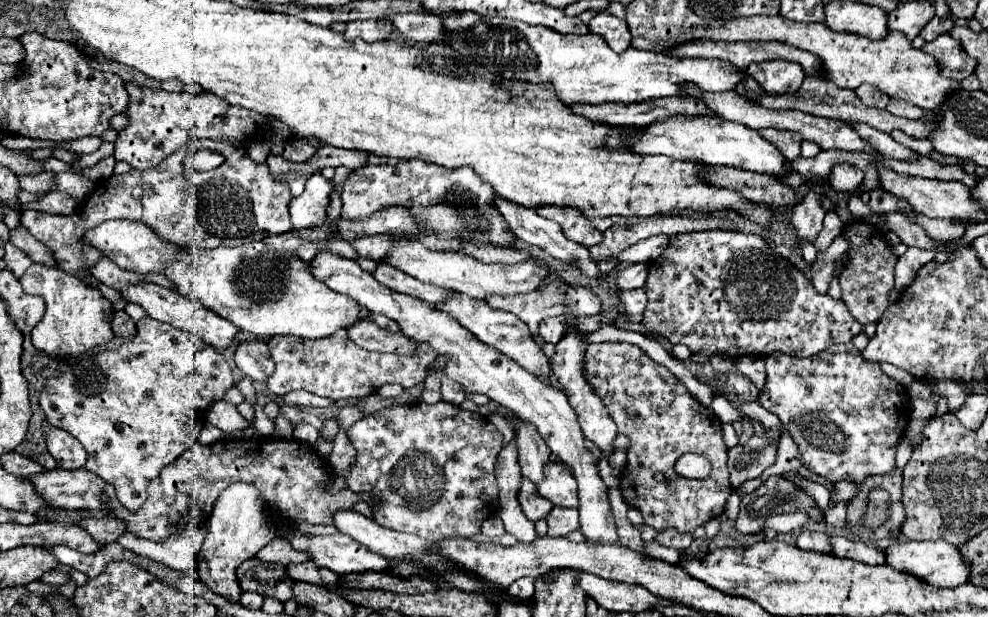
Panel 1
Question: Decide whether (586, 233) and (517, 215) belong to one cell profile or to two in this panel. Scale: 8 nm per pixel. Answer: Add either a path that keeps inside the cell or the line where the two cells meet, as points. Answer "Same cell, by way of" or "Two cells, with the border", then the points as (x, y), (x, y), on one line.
Two cells, with the border (537, 209), (540, 216), (557, 222), (562, 227), (563, 233), (568, 240), (587, 247)

